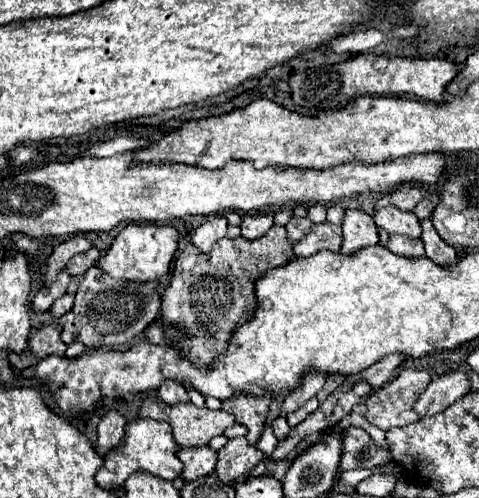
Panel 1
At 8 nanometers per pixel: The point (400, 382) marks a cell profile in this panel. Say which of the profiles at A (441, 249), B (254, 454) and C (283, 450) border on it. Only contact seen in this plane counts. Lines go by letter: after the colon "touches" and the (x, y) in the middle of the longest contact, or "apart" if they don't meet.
A: apart
B: apart
C: touches (367, 396)

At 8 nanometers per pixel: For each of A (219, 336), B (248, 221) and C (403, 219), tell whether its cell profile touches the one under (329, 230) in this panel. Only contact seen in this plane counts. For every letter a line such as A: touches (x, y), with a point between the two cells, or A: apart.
A: touches (293, 250)
B: apart
C: apart

